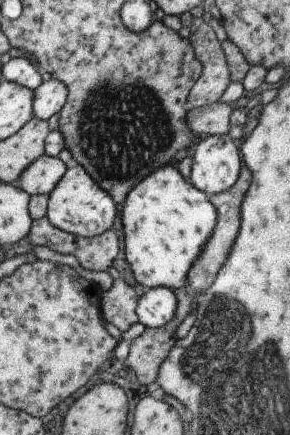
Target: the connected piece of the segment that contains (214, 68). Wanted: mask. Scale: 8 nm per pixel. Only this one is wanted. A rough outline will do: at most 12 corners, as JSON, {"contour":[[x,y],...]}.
{"contour":[[201,23],[187,40],[202,69],[190,107],[217,103],[230,82],[220,42]]}

